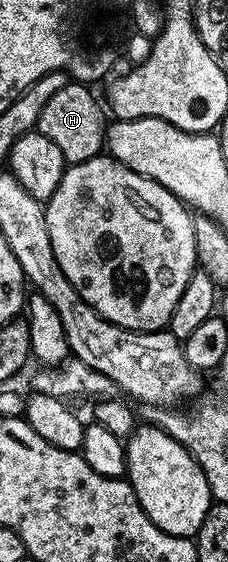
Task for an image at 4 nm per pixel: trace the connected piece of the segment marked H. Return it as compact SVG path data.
M70 80L63 88L59 88L59 92L55 92L55 96L51 96L51 100L47 100L47 105L44 106L35 127L43 136L47 136L47 140L55 143L59 148L59 152L63 152L66 163L69 164L91 160L105 150L107 114L103 106L103 111L101 111L96 96L89 89L90 87L80 80Z

